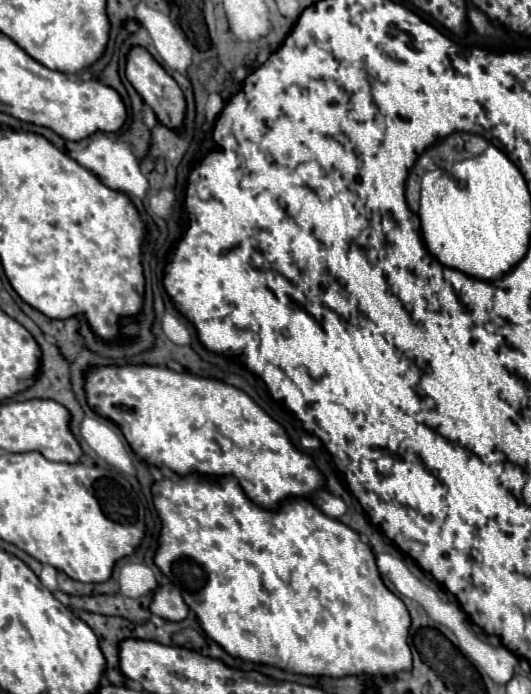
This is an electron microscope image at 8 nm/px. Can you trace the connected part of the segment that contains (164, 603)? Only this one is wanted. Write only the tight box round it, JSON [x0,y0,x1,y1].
[149,583,189,621]

